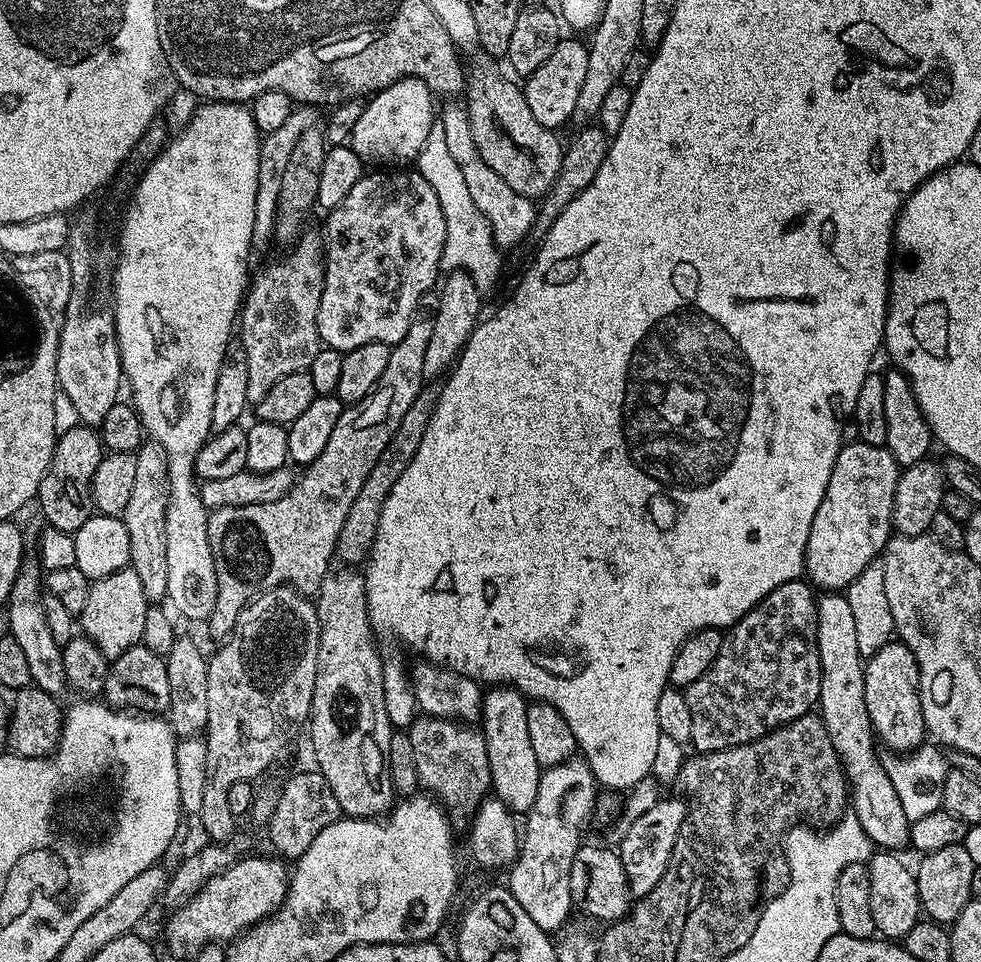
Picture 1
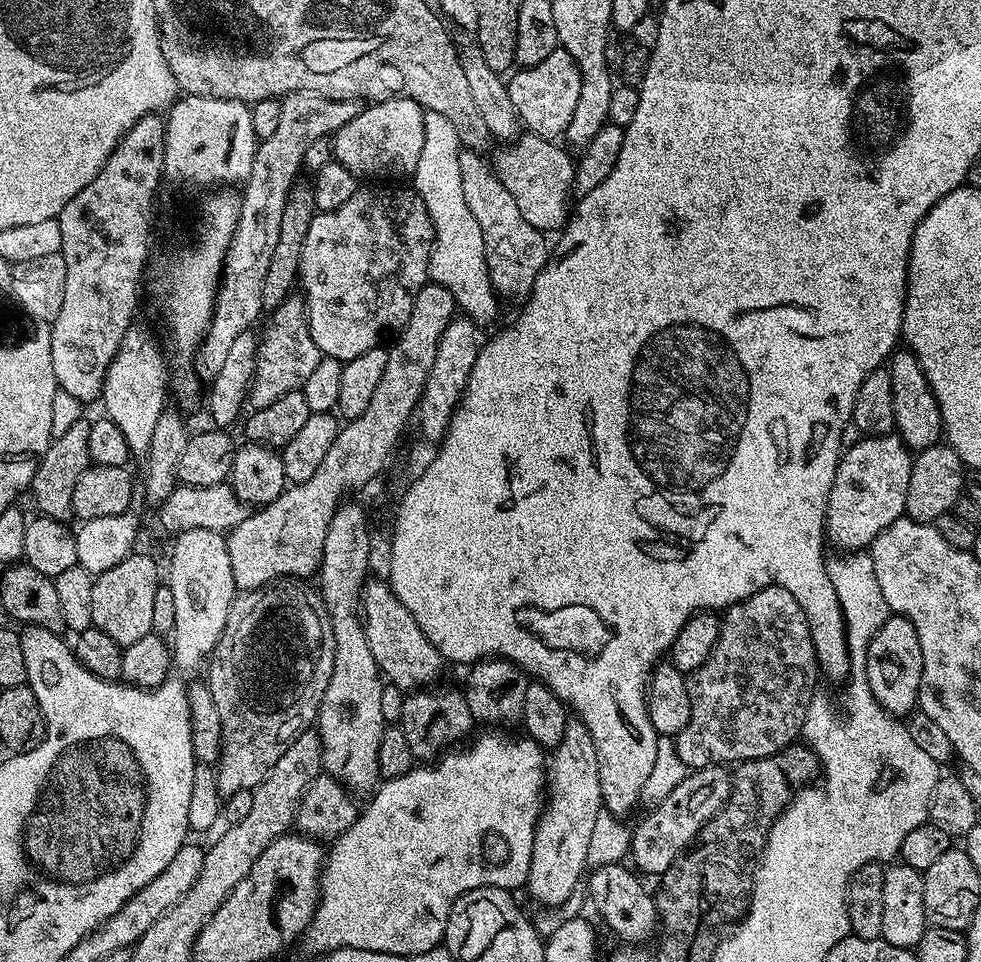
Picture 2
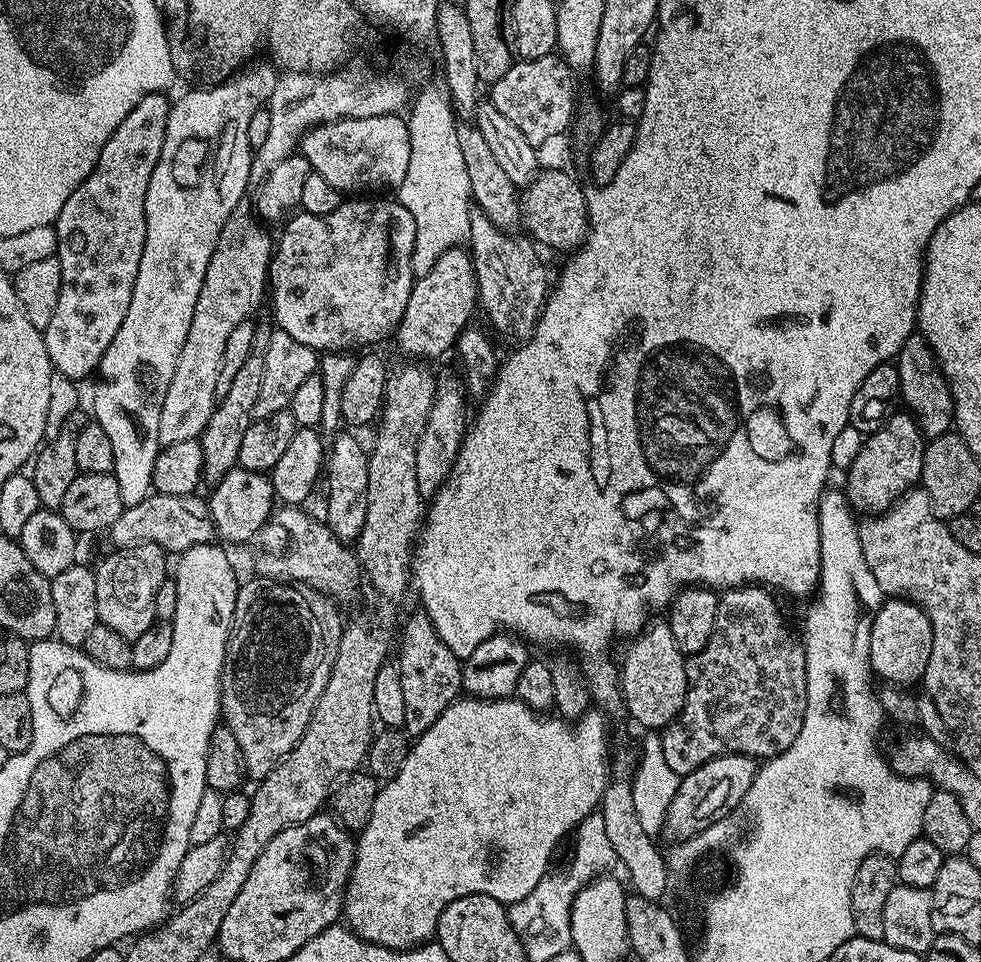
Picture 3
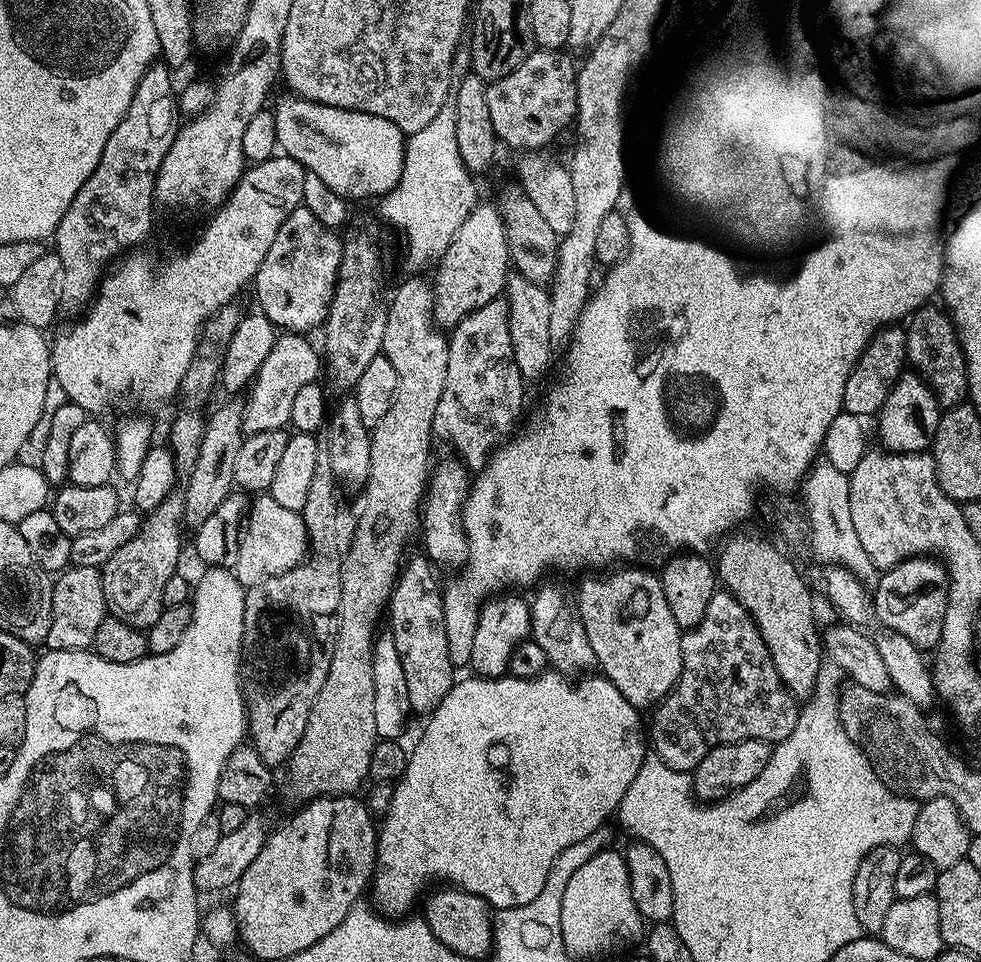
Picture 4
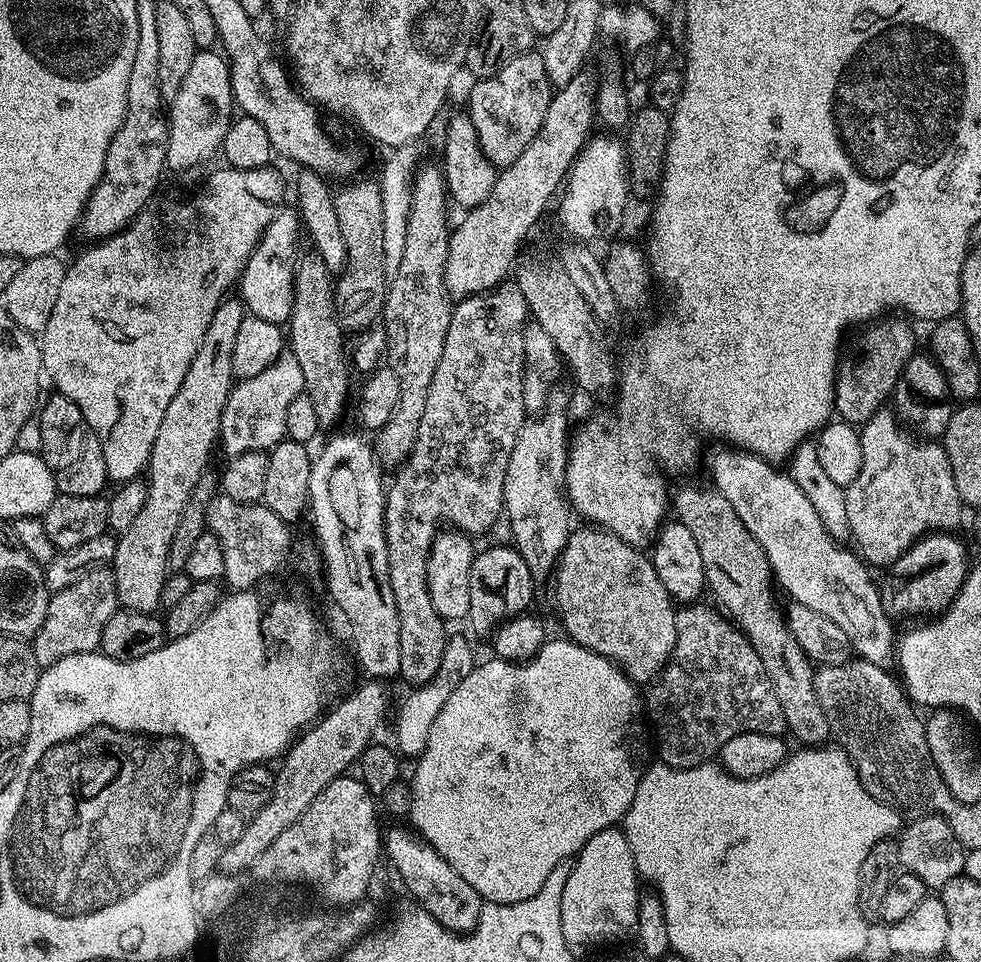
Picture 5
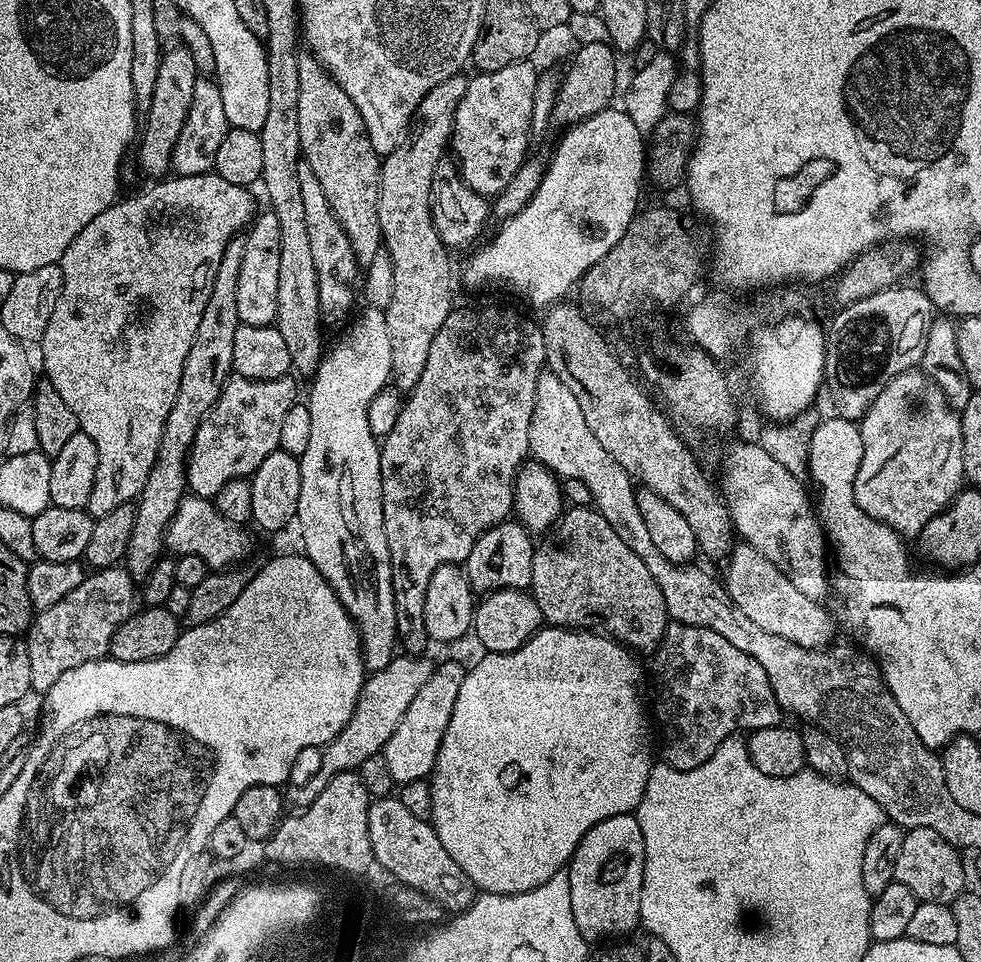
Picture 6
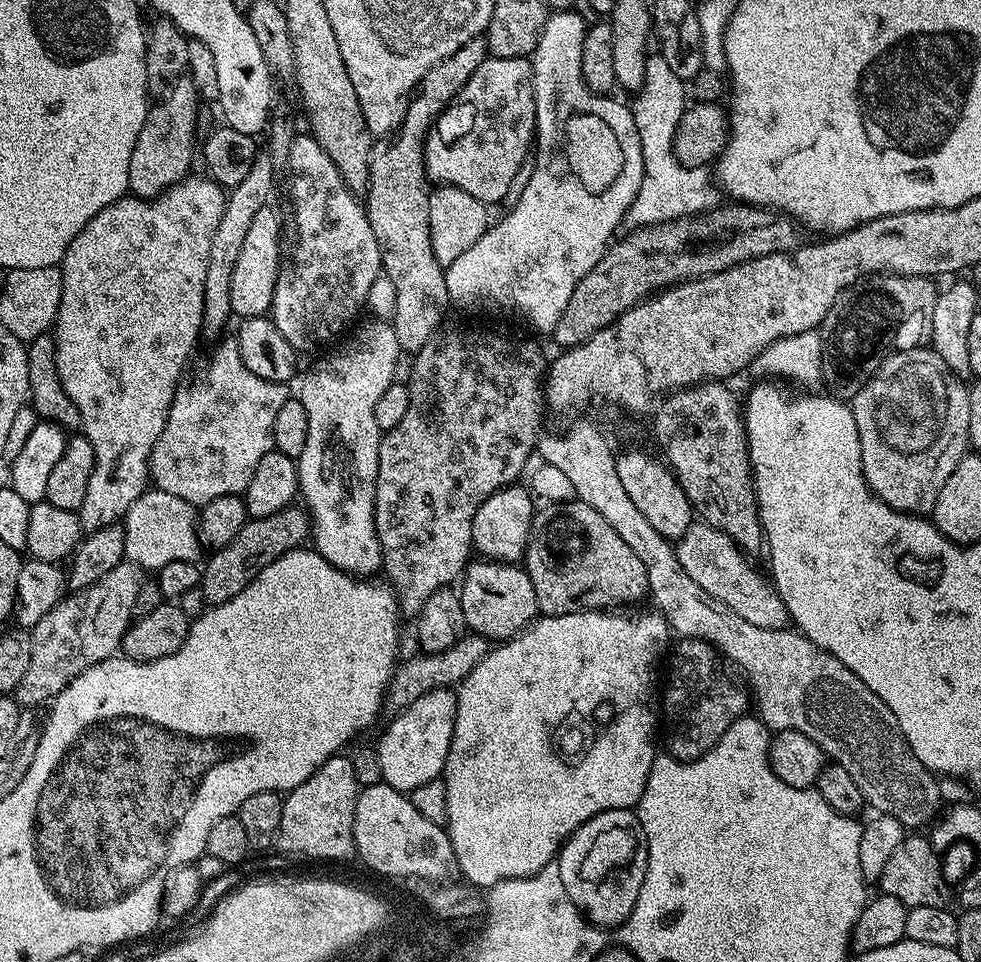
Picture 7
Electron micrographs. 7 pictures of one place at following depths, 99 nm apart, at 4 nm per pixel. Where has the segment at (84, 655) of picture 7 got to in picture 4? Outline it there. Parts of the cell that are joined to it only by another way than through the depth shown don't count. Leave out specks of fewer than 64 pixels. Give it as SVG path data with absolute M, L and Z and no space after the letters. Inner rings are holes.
M69 566L55 577L52 586L52 617L46 641L51 650L91 649L94 634L107 613L100 568Z

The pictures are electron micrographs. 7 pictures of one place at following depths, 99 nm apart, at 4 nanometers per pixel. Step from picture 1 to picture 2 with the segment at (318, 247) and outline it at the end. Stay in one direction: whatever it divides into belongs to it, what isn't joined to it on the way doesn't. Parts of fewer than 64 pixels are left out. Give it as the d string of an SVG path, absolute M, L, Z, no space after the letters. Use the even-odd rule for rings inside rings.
M291 294L282 301L281 305L270 312L265 319L264 333L261 331L256 346L256 369L252 375L252 382L248 390L246 401L249 409L255 410L262 406L270 406L282 394L303 389L306 378L318 366L322 353L310 338L308 329L308 315L304 309L303 299L299 295Z

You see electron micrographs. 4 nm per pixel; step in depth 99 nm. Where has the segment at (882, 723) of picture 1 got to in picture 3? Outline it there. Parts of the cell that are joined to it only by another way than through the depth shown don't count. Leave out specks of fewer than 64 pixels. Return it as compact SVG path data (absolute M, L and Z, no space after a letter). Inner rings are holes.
M885 599L870 626L870 662L873 677L880 679L881 676L883 683L888 686L919 685L930 662L933 642L934 630L930 626L930 618L926 618L926 614L913 600Z

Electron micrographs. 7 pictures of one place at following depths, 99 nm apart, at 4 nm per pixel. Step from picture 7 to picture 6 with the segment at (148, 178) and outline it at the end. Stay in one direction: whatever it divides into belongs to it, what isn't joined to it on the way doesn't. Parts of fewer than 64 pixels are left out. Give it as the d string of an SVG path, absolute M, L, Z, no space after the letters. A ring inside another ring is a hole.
M186 47L169 48L161 55L158 78L154 82L154 94L150 106L146 109L148 121L145 124L143 121L142 135L138 140L140 168L146 175L152 176L151 178L163 177L169 171L172 151L175 143L178 142L183 123L187 121L197 81L198 71L194 58L191 57Z

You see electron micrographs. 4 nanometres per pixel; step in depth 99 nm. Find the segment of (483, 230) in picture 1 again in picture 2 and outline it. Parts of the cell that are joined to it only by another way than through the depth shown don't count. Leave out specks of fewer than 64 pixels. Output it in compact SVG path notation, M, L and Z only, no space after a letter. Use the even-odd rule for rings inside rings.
M425 111L422 153L412 175L412 186L426 204L433 225L432 250L428 259L429 279L450 290L451 296L468 319L476 323L477 329L484 330L487 324L496 320L498 293L492 287L486 258L483 256L483 238L478 232L478 222L474 214L470 214L465 196L460 196L462 176L457 160L460 149L460 139L449 120L442 114Z

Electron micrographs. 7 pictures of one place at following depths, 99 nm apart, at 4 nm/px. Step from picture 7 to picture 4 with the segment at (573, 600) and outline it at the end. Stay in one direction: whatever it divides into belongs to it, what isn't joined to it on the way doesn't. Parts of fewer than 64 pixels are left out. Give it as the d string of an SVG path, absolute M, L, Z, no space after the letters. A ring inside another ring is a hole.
M620 566L603 574L585 576L588 577L581 582L576 600L574 596L574 607L586 630L586 638L590 638L596 668L618 688L618 694L622 694L630 706L637 710L655 709L669 696L682 674L682 629L674 622L674 614L670 614L659 575L644 566Z

